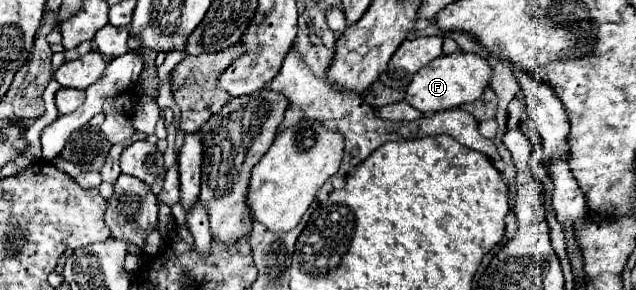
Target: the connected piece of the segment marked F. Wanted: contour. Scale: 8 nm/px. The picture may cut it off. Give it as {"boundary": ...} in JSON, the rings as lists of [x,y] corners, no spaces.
{"boundary":[[[456,51],[452,55],[438,57],[436,61],[418,71],[406,89],[406,101],[422,113],[454,109],[464,103],[476,101],[490,85],[490,79],[492,79],[492,69],[486,63],[486,59],[482,59],[476,53]]]}

